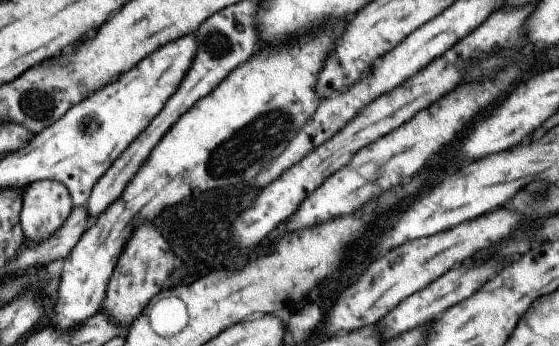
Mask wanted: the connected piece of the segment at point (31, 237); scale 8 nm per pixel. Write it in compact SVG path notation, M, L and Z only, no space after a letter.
M37 180L28 183L21 193L19 227L24 241L46 240L71 213L71 200L62 183Z

